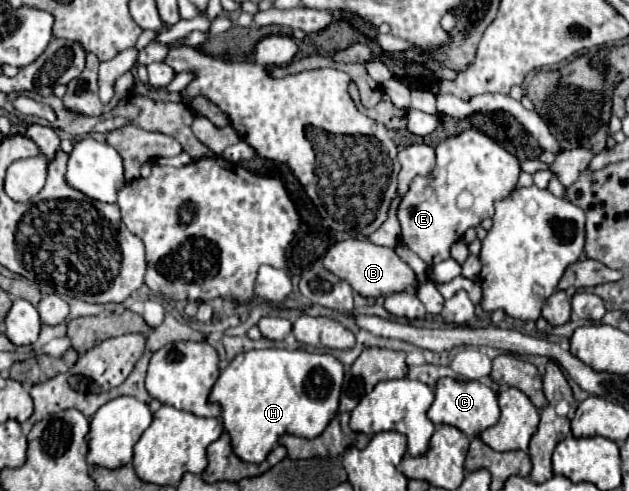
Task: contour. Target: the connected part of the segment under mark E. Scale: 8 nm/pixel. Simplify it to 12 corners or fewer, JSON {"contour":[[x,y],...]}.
{"contour":[[470,128],[398,206],[428,266],[492,218],[520,162]]}

